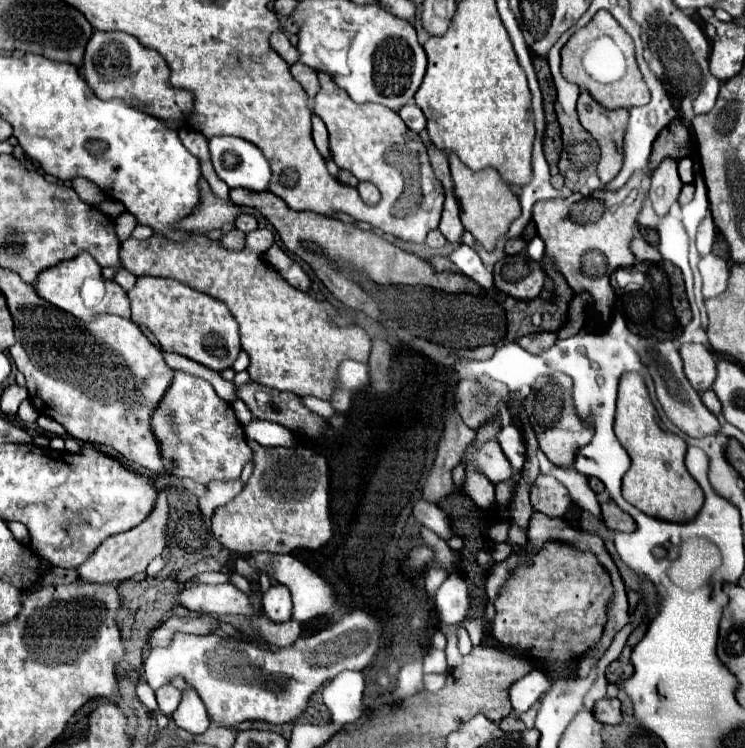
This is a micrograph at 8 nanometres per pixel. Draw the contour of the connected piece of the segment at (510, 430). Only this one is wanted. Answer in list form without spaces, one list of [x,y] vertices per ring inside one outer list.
[[[507,424],[497,432],[495,440],[501,444],[501,450],[507,456],[507,460],[511,462],[513,470],[519,472],[525,462],[525,444],[521,440],[519,430],[513,424]]]

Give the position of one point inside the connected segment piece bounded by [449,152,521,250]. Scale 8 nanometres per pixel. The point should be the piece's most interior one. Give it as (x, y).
(488, 206)

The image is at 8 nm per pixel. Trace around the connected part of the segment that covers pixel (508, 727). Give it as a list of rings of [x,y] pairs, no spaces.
[[[507,716],[507,718],[503,718],[499,726],[501,726],[505,732],[515,732],[515,730],[523,732],[523,730],[525,730],[525,724],[523,724],[517,716]]]

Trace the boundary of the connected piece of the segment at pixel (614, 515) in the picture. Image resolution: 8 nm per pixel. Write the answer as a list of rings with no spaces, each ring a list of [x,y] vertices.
[[[607,500],[601,504],[601,516],[607,528],[617,530],[617,532],[633,532],[635,530],[635,520],[625,514],[613,500]]]

